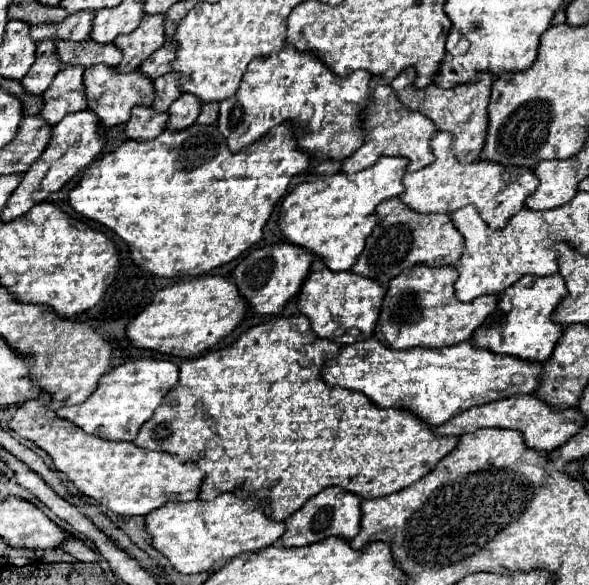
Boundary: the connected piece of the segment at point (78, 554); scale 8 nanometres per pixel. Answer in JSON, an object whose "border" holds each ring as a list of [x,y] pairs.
{"border":[[[72,535],[66,537],[66,541],[60,545],[60,549],[66,551],[66,553],[70,553],[70,555],[72,555],[74,559],[78,559],[78,561],[96,563],[96,553],[90,551],[80,539],[76,539],[76,537],[72,537]]]}

